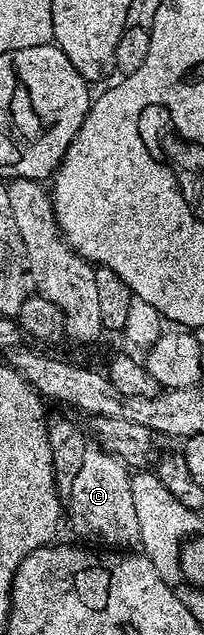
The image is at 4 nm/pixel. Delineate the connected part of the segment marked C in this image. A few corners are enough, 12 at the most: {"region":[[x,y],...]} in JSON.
{"region":[[87,448],[68,494],[76,536],[94,547],[139,544],[131,470]]}

